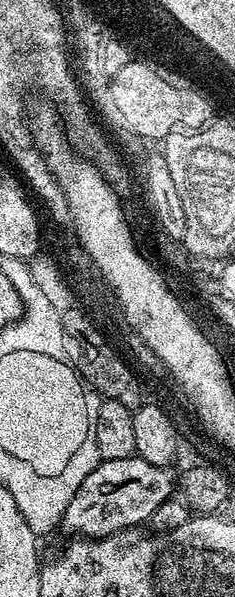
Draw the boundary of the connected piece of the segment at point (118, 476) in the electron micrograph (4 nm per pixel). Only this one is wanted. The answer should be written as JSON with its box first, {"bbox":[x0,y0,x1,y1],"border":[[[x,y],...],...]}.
{"bbox":[60,456,176,538],"border":[[[131,456],[121,458],[120,460],[102,460],[98,467],[88,476],[84,476],[84,484],[76,488],[76,496],[68,500],[68,508],[64,512],[60,526],[66,529],[70,536],[79,538],[105,538],[107,535],[121,535],[121,530],[126,530],[129,526],[138,526],[146,524],[156,508],[164,504],[176,494],[176,474],[173,474],[170,466],[157,466],[148,464],[148,460]]]}

